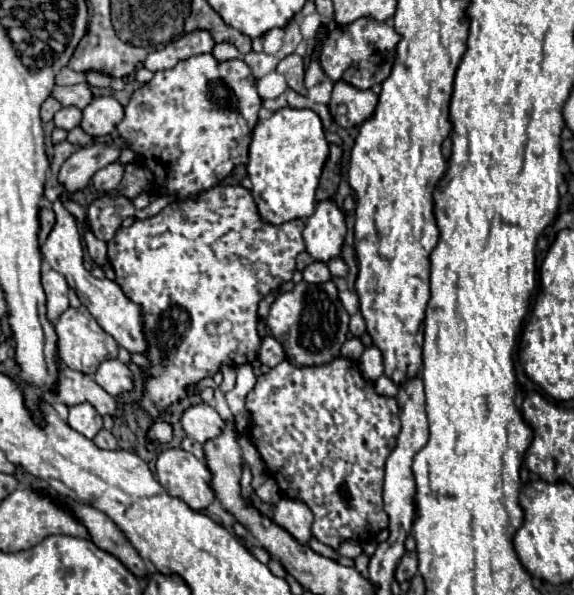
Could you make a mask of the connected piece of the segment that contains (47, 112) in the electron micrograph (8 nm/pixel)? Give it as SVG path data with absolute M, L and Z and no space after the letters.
M48 96L48 98L44 100L44 104L42 104L42 122L52 120L52 116L54 116L60 108L62 108L62 104L60 104L60 102L56 102L56 98Z

